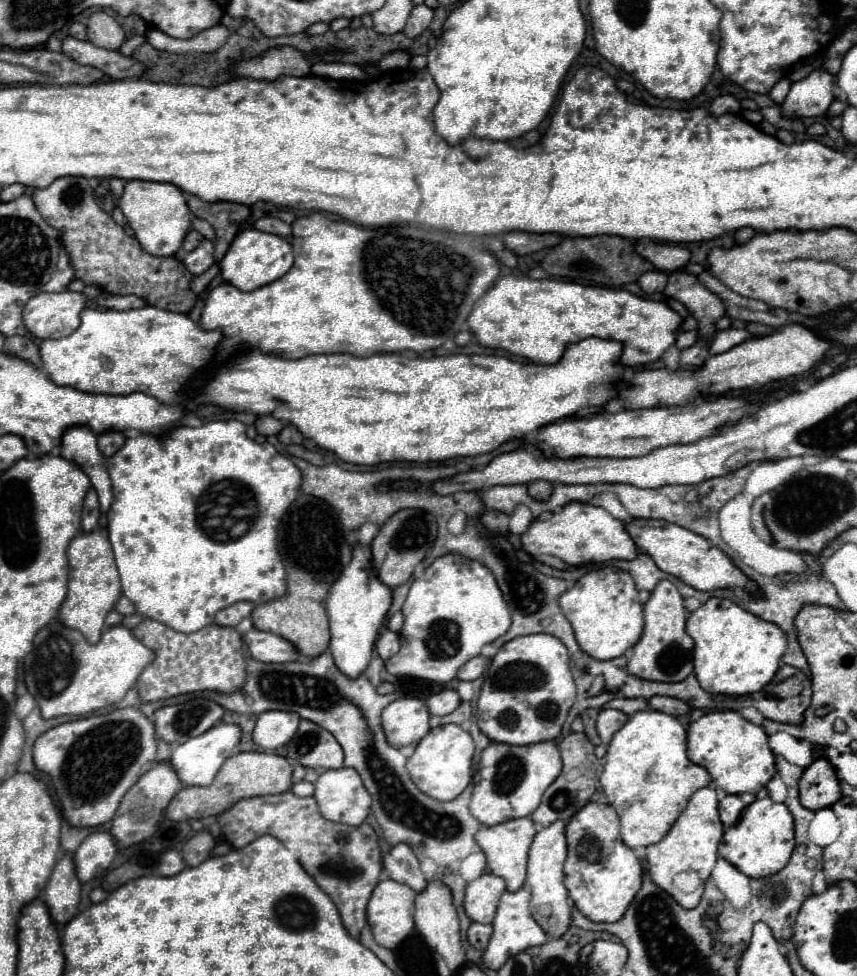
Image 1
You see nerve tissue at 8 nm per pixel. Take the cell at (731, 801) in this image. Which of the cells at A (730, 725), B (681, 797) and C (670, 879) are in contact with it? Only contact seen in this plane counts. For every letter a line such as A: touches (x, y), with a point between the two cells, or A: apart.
A: touches (730, 793)
B: apart
C: touches (718, 812)

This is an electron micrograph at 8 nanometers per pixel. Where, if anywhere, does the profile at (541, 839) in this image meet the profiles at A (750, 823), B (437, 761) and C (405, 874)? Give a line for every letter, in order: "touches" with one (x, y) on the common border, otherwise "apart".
A: apart
B: apart
C: apart

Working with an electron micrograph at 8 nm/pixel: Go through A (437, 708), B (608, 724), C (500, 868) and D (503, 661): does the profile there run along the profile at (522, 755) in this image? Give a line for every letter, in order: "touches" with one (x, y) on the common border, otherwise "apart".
A: apart
B: apart
C: touches (505, 820)
D: touches (523, 744)

